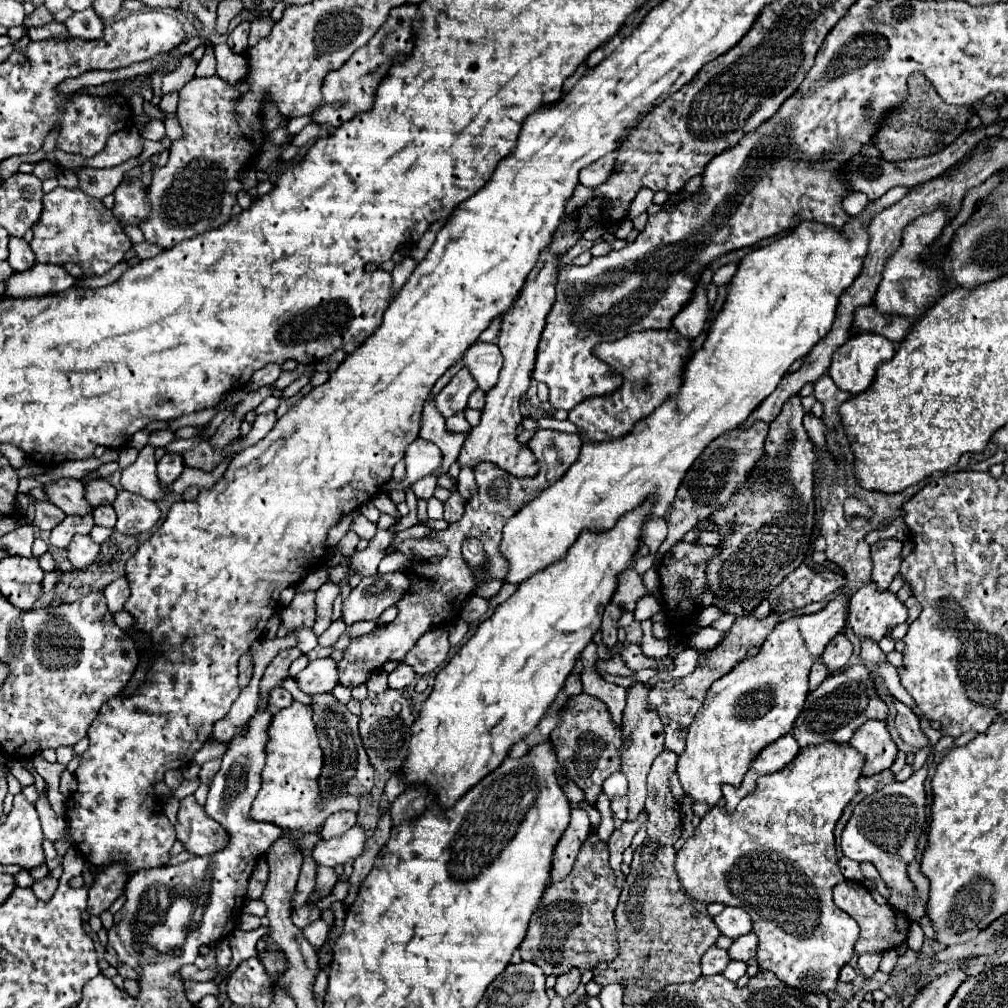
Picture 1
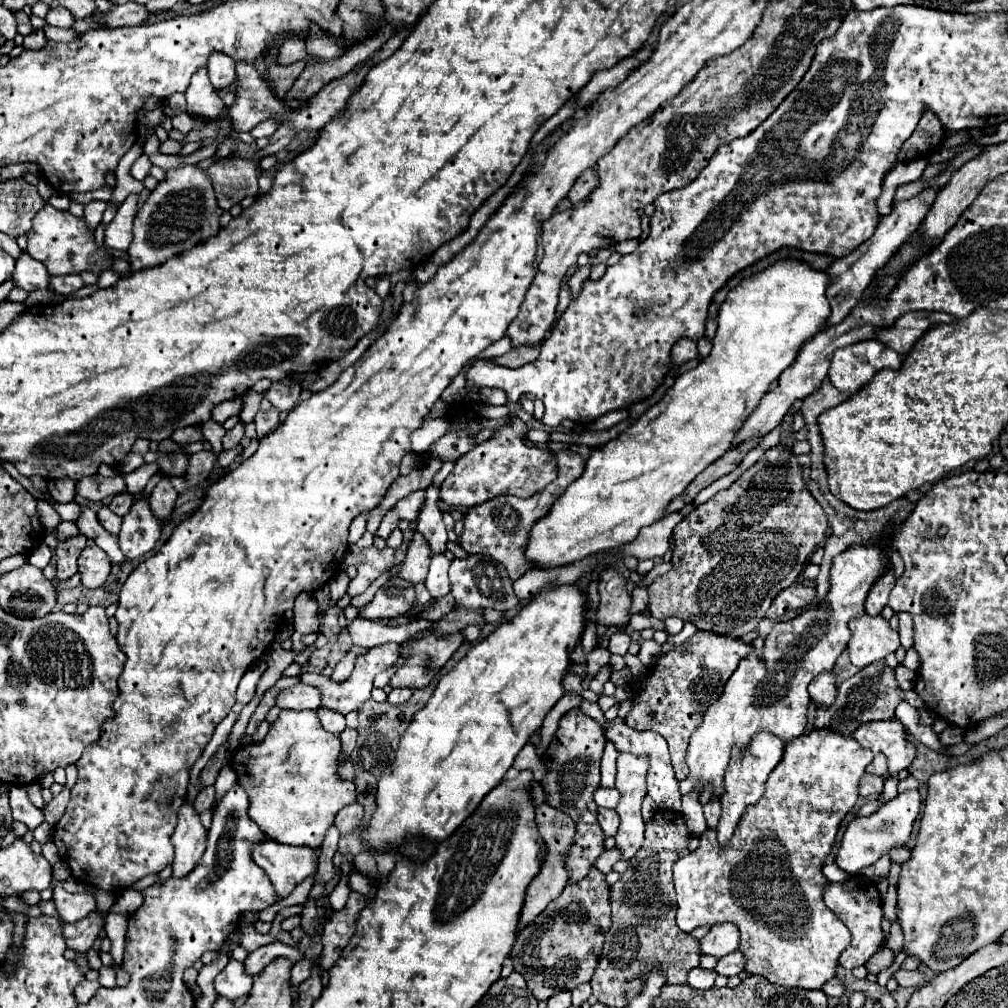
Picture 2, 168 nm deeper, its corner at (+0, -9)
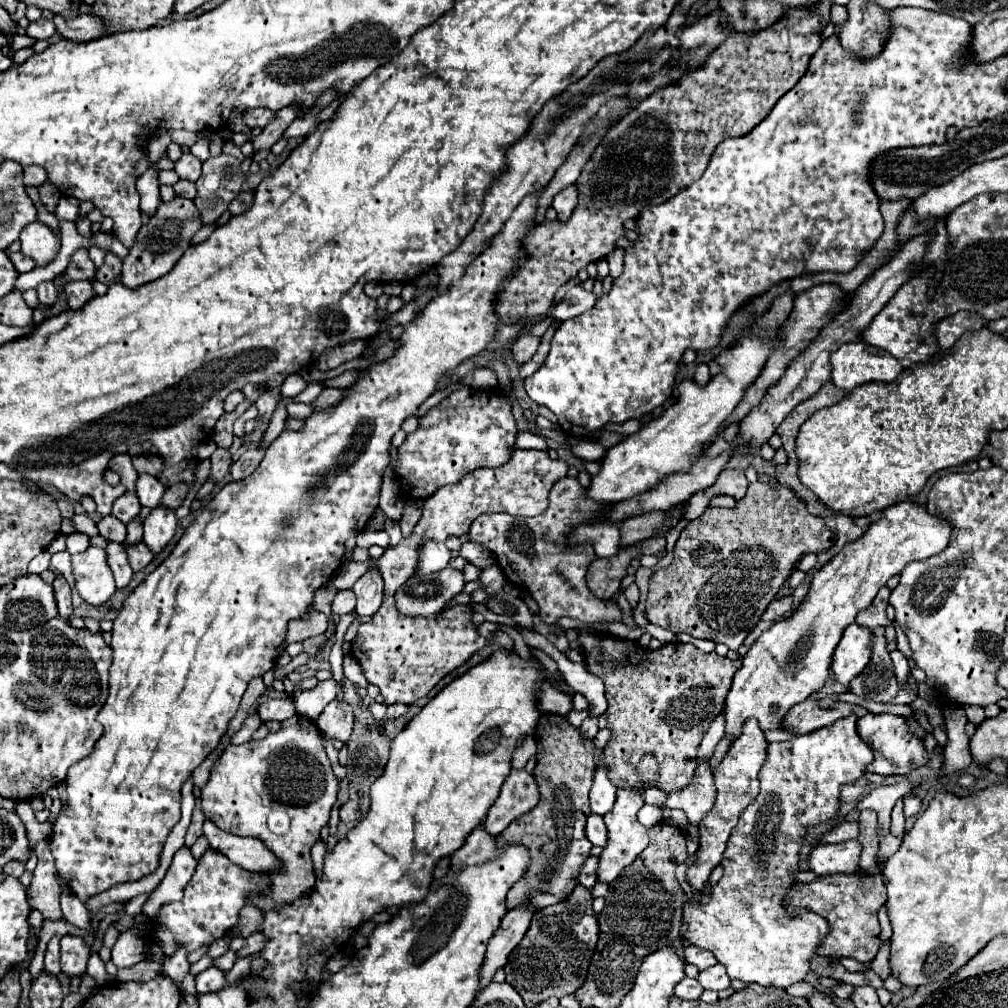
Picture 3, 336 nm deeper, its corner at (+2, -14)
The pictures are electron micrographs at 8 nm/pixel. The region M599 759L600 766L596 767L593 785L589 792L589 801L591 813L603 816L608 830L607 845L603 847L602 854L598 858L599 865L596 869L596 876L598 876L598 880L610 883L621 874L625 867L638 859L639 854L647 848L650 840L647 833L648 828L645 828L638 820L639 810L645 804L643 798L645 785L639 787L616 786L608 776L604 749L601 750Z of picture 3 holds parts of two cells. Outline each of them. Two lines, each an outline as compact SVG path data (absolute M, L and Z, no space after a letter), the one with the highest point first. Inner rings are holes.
M604 749L601 750L600 766L596 767L593 785L589 792L591 813L604 816L611 811L616 801L618 786L609 779L608 769L604 760Z
M645 785L639 787L619 786L616 791L615 805L611 811L607 812L607 815L603 816L603 821L608 830L608 841L598 858L599 865L596 869L596 876L602 882L610 883L615 880L623 869L638 859L639 854L649 845L648 828L645 828L638 820L639 810L645 804L644 790Z

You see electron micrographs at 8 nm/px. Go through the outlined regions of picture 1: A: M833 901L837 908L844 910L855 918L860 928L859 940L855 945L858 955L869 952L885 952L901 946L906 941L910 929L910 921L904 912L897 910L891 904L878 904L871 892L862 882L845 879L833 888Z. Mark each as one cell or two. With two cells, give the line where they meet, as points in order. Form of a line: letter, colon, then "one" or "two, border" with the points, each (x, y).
A: one

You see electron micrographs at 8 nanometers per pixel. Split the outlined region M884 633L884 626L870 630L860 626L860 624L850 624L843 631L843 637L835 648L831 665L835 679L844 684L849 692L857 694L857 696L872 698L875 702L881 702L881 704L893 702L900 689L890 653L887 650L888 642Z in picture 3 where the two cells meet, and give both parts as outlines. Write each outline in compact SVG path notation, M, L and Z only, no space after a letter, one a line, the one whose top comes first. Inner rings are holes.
M850 624L843 631L843 637L837 644L831 665L835 679L849 686L851 680L866 668L872 657L873 630L860 624Z
M875 627L873 630L874 637L872 638L872 657L867 664L866 668L854 680L851 680L847 687L849 692L857 694L857 696L863 696L865 698L872 698L875 702L881 704L887 704L895 700L899 692L899 683L894 672L894 666L890 657L890 653L887 650L888 642L885 639L885 627Z

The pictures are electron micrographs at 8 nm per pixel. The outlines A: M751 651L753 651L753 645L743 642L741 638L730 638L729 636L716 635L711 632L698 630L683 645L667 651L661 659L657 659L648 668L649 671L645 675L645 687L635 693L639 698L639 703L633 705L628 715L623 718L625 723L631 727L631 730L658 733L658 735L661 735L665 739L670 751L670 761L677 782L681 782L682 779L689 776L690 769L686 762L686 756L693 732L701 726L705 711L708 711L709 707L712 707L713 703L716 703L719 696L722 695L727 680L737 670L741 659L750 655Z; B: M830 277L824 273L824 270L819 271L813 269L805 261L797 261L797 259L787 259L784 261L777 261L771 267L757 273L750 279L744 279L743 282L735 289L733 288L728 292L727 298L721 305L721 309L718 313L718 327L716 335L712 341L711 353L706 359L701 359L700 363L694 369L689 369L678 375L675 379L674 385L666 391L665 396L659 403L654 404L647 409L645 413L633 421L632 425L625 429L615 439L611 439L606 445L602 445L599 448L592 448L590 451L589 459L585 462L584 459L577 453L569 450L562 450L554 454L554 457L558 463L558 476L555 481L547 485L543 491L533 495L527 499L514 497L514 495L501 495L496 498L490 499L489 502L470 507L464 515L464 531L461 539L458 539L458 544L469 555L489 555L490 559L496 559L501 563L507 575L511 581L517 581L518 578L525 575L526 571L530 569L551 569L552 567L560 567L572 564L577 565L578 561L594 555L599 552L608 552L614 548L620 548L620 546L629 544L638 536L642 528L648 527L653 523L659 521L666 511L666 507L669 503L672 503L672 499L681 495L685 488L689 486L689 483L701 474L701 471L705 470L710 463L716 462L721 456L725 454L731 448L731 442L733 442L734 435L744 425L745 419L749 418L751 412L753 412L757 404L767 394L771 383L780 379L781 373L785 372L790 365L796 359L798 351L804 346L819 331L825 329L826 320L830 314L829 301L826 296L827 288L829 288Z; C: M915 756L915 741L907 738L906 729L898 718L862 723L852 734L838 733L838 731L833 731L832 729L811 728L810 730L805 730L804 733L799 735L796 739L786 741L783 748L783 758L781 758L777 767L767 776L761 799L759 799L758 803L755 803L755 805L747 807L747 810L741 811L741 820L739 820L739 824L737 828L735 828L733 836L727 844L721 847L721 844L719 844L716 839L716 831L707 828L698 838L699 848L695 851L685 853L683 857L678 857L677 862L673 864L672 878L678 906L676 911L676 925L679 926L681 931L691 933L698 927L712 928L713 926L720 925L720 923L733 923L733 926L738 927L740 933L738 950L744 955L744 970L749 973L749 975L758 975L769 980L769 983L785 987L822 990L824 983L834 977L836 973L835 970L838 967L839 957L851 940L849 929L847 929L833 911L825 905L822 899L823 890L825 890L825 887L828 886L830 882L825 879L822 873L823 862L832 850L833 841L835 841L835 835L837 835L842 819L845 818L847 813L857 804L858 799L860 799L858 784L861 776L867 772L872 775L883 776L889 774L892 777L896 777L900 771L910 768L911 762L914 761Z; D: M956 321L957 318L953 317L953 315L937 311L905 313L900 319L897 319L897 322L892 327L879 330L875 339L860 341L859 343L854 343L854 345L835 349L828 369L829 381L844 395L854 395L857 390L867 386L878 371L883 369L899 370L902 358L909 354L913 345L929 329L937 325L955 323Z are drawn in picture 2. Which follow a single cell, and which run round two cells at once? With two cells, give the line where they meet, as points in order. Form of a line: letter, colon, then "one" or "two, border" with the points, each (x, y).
A: one
B: two, border (586, 462), (582, 472), (554, 501), (548, 512), (529, 532), (524, 554), (535, 566)
C: two, border (852, 733), (859, 744), (873, 754), (865, 767), (866, 771)
D: two, border (876, 339), (890, 346), (902, 357)

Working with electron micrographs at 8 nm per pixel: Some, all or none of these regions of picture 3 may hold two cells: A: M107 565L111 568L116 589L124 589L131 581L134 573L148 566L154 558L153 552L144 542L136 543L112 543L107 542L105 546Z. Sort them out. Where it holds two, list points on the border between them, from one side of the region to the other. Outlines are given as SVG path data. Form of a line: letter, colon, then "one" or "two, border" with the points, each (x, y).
A: two, border (125, 544), (123, 546), (124, 551), (133, 573)

